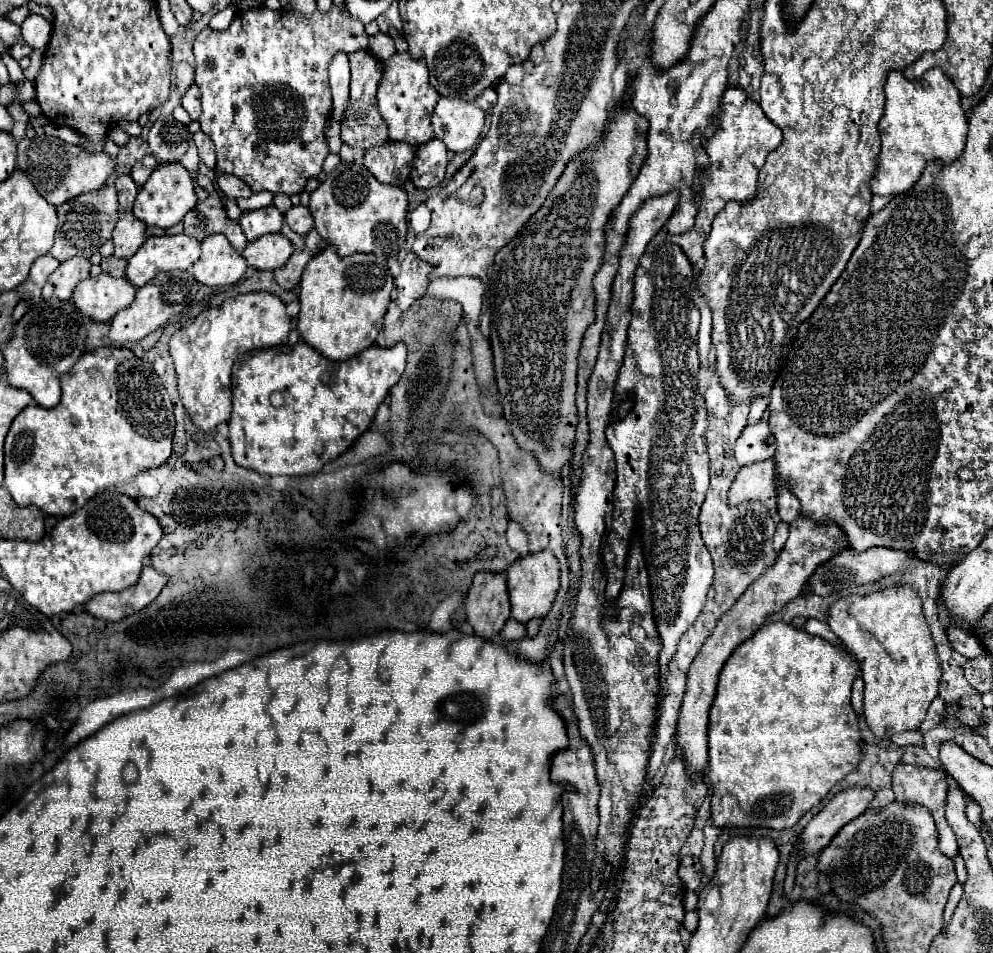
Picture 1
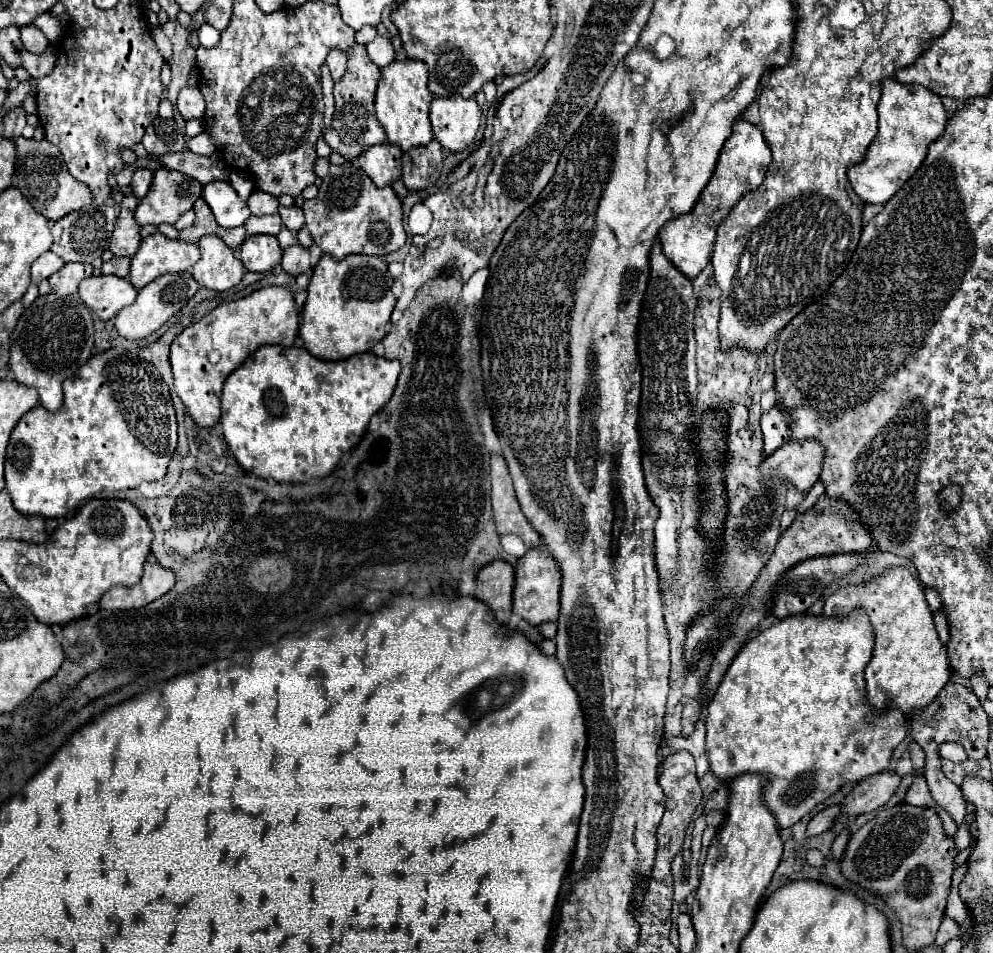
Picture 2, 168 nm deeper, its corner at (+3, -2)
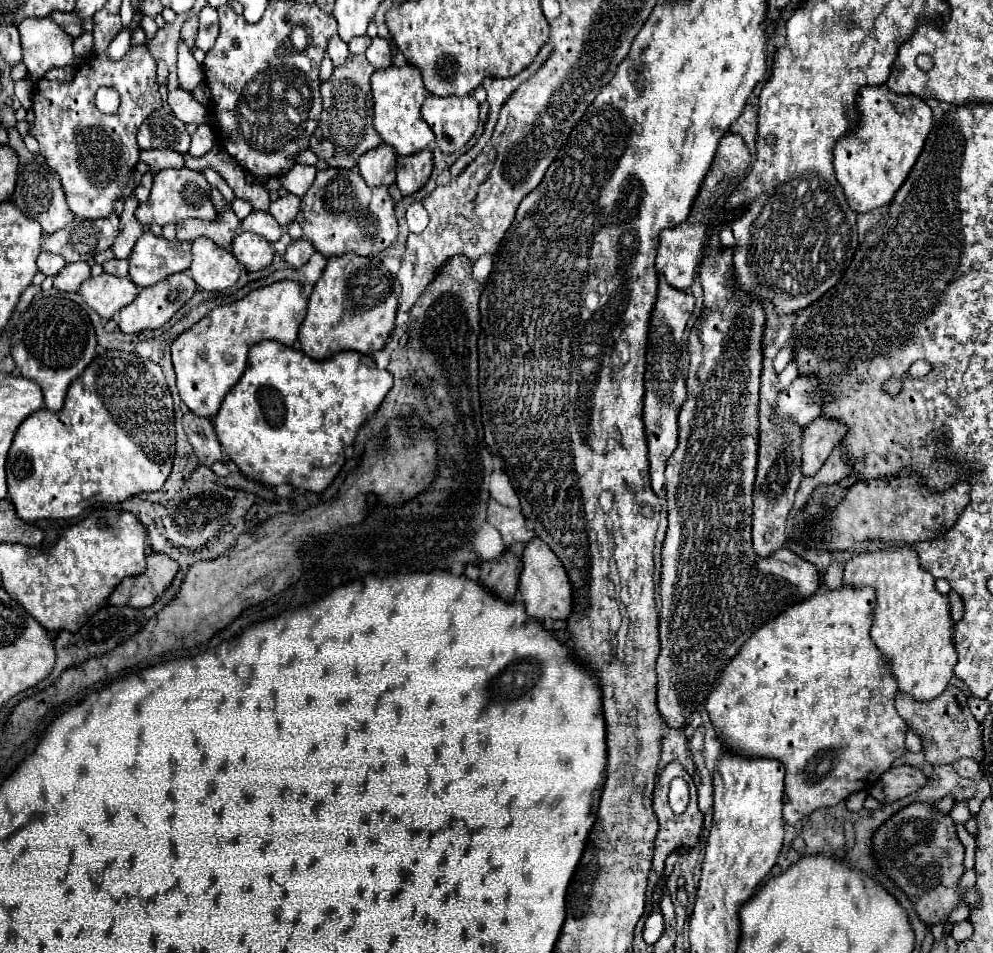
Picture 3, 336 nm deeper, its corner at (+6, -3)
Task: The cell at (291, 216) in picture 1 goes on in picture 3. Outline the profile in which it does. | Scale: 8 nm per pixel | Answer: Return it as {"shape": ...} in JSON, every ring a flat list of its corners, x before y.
{"shape":[[286,195,286,197,280,197,278,201,272,201,270,205,270,215,282,225,282,227,288,227,296,215,300,211,300,197,296,195]]}

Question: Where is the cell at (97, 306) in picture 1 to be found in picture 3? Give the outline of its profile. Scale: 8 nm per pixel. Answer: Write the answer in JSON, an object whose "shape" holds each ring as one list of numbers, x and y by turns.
{"shape":[[102,273,100,277,90,277,80,285,82,299,92,307,100,317,110,319,114,317,122,307,132,303,138,295,138,287,132,283,130,277,114,277,108,273]]}

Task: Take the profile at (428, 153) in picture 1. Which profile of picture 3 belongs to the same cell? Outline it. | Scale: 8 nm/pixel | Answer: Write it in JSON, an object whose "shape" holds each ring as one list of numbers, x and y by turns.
{"shape":[[424,149,414,155,398,155,396,159,396,185,402,195,412,195,418,191,432,173,432,151]]}

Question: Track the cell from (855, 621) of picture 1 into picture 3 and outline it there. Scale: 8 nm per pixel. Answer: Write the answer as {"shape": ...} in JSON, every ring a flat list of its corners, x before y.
{"shape":[[890,545,882,551,854,555,846,561,842,579,848,587,868,585,876,591,872,639,882,651,890,673,894,673,900,693,908,693,918,701,936,699,950,683,956,665,948,597,934,589,934,581,930,573,920,569,918,555,908,545]]}

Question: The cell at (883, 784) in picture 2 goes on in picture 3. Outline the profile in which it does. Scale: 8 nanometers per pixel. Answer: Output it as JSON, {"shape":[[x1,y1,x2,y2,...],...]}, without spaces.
{"shape":[[900,765,900,767,890,767,886,773,882,773,878,783,882,785,884,801,892,803,922,787,926,783,926,775,916,767]]}

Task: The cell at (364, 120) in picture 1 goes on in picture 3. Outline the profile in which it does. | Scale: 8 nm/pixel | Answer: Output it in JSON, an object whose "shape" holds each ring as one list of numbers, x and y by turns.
{"shape":[[348,55,346,63,336,67,332,77,322,83,322,117,318,129,310,139,310,149,330,167,350,169,358,163,358,157,372,147,382,143,382,137,372,125,372,91,370,77,374,67,368,63,366,55]]}

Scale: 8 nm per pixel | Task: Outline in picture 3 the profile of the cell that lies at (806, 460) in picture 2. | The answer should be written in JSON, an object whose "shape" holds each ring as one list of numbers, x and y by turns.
{"shape":[[818,417,806,425,802,435,802,475,816,475,844,435,846,427,826,417]]}

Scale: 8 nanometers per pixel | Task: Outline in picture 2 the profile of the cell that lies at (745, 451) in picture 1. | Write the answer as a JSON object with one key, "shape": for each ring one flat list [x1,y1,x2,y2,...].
{"shape":[[773,406,769,412,761,416,761,430,765,442,765,454,773,454,777,448,789,442,791,436,791,422,789,414,781,406]]}

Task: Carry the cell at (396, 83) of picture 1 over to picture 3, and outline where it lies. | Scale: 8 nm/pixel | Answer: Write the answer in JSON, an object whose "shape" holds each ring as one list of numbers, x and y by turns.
{"shape":[[414,65,376,69,372,75,372,95,374,95,374,127,382,135,386,145,392,145,398,155,418,153,432,145,434,133,420,115,420,107,428,95,420,71]]}

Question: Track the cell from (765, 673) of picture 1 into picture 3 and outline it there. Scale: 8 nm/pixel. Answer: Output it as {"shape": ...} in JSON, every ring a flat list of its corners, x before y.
{"shape":[[824,585,818,587,818,591,806,599,800,601,796,605,792,605,790,609,786,609,784,613,780,613,774,621,766,623,764,627,760,627,752,639,748,643,742,645,742,649,738,651,738,655,734,655,734,659,730,659,730,663,724,667,722,671,722,679,718,683,716,689,712,689,712,693,706,699,706,711,710,715,712,727,720,739,720,743,724,745,724,749,728,753,738,753,746,759,776,759,784,765,786,769,786,777,784,777,784,821,794,825,800,819,808,817,812,811,816,811,818,807,828,807,828,805,836,805,840,801,844,801,848,795,852,795,854,791,862,791,862,789,870,789,874,787,874,783,878,781,878,777,888,771,892,767,892,761,900,755,906,753,904,747,904,735,908,731,906,723,902,721,902,717,896,713,894,709,894,697,896,697,896,681,890,675,882,653,878,651,878,647,872,643,870,639,870,625,872,625,872,611,874,611,874,589,864,587,864,589,852,589,852,587,840,587,836,591,828,591]]}

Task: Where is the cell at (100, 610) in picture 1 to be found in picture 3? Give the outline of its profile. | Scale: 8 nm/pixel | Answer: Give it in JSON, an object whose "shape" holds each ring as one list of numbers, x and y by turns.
{"shape":[[152,553,148,557,148,569,142,575,126,577,110,595,108,603,116,607,148,607,152,605,172,583,178,573,178,563,164,553]]}

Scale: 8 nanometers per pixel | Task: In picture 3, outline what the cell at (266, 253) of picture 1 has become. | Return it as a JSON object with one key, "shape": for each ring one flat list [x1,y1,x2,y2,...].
{"shape":[[238,233,232,241,232,253,246,271,260,271,268,267,274,259,272,243,254,233]]}

